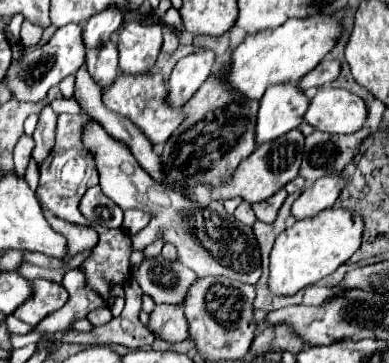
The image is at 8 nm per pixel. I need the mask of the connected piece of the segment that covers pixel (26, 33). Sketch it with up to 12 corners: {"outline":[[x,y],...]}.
{"outline":[[23,22],[21,42],[23,48],[39,44],[43,28]]}

